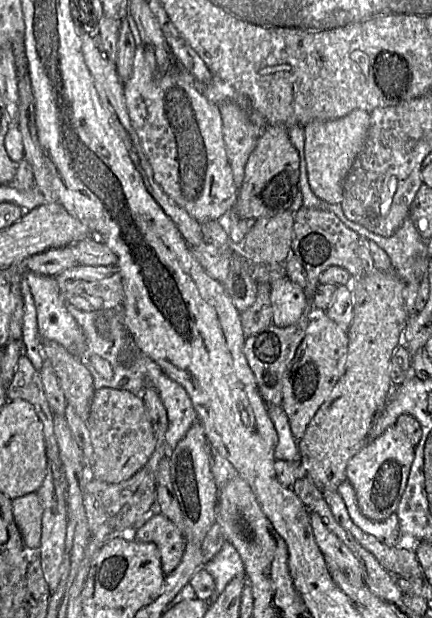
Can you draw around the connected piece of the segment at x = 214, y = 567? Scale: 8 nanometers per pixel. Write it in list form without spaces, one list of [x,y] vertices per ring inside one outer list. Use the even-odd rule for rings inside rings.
[[[228,541],[203,567],[212,575],[215,582],[209,602],[213,602],[234,577],[245,575],[243,561],[236,548]]]

